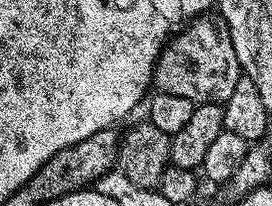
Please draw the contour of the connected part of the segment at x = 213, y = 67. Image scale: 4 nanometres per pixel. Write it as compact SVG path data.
M199 16L190 26L181 30L182 34L171 36L168 44L158 55L158 65L154 68L155 90L183 96L195 103L224 103L236 87L240 76L236 50L229 35L229 27L217 16Z

